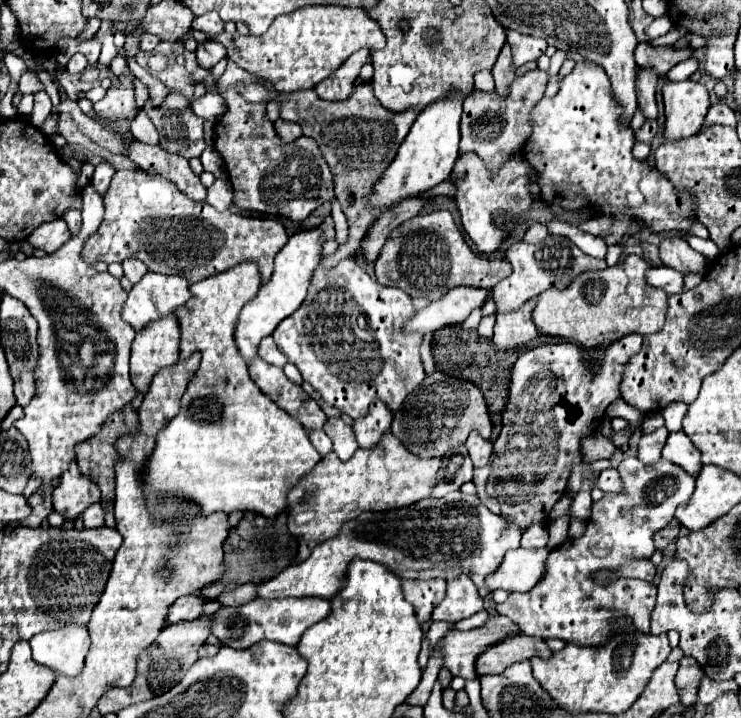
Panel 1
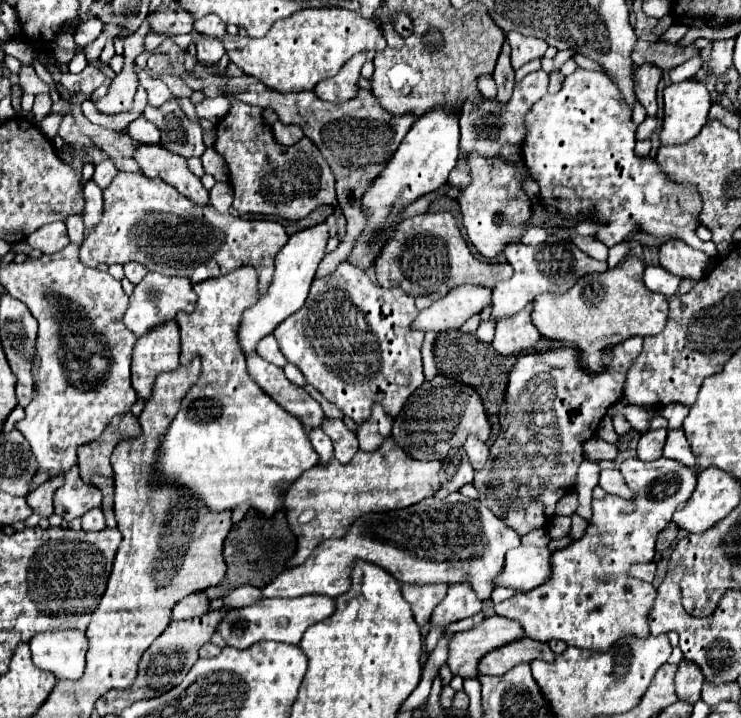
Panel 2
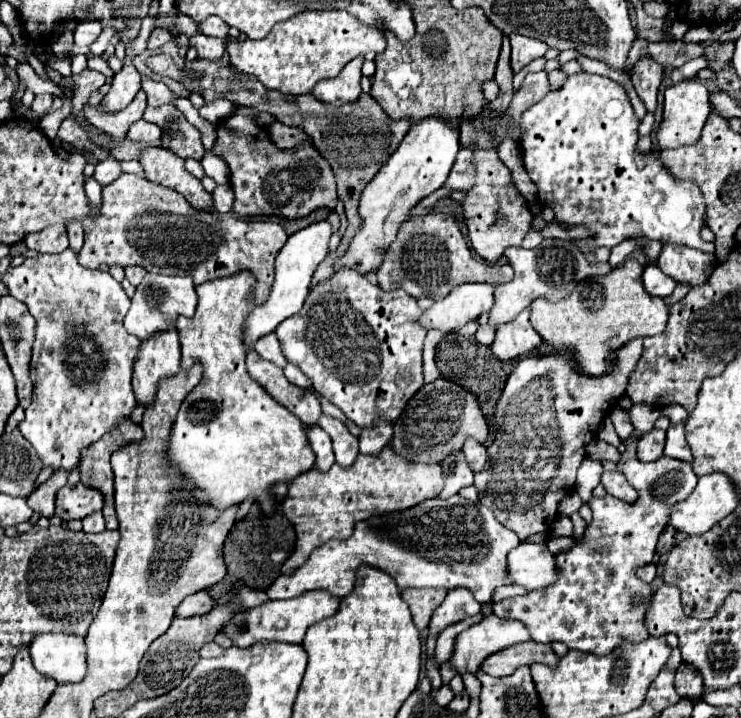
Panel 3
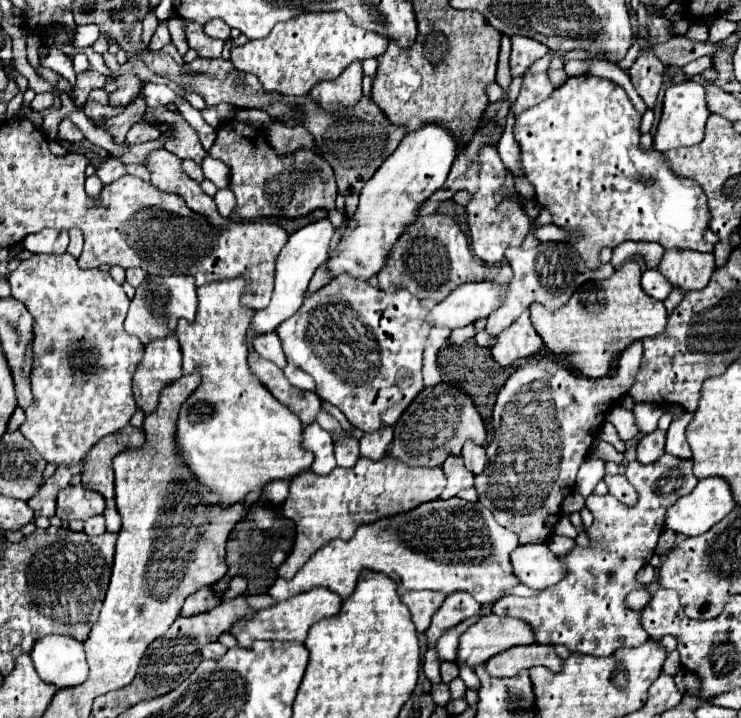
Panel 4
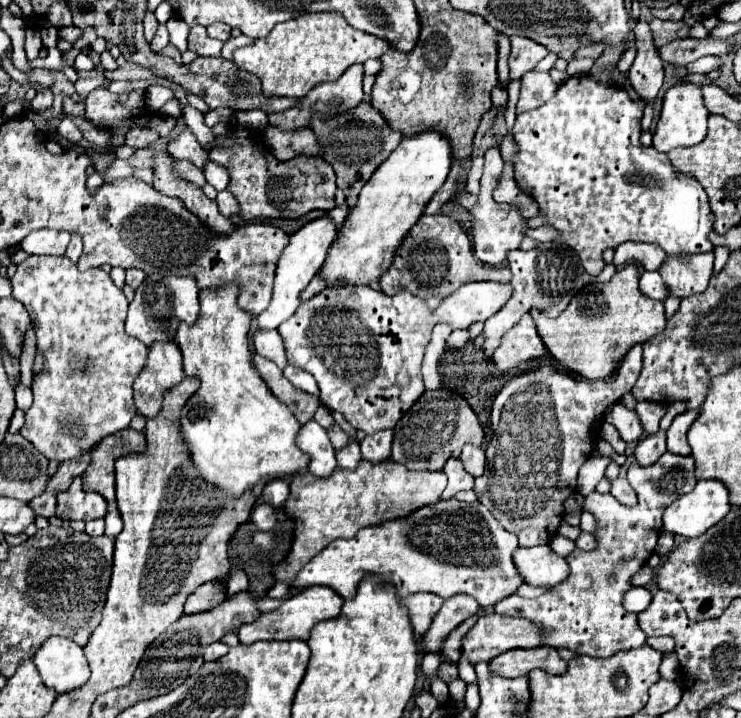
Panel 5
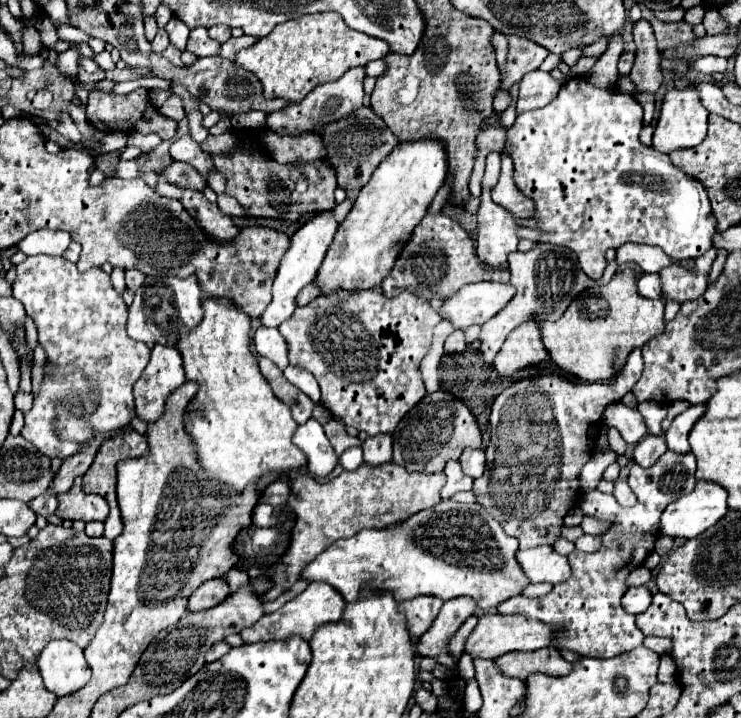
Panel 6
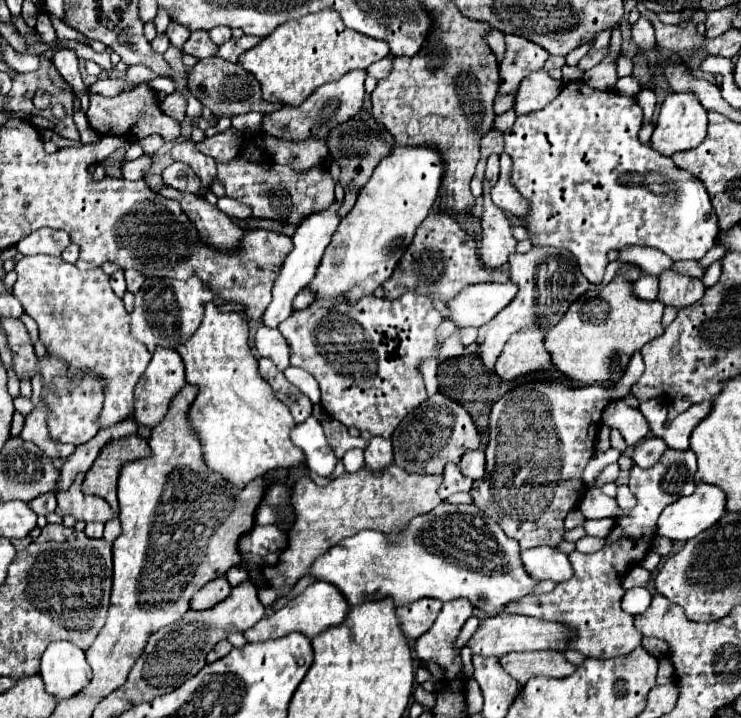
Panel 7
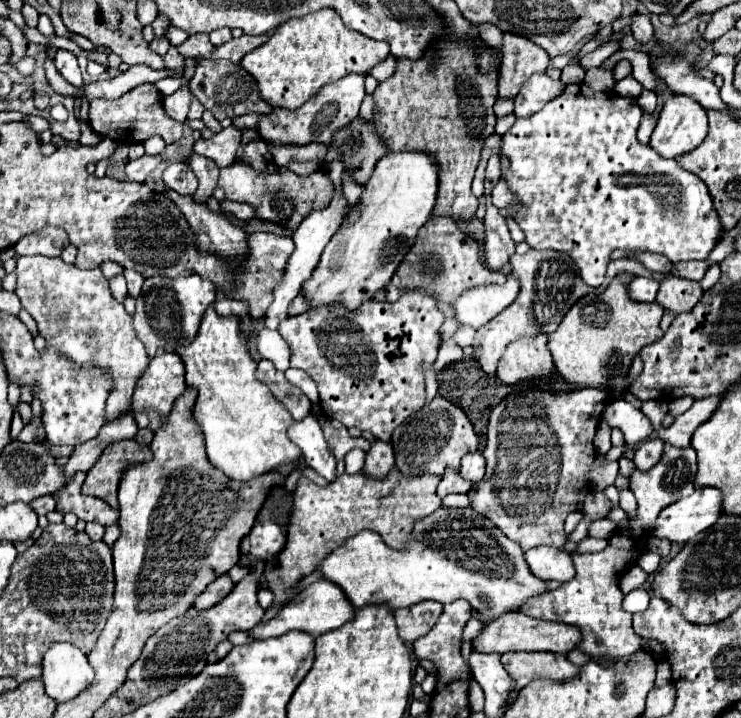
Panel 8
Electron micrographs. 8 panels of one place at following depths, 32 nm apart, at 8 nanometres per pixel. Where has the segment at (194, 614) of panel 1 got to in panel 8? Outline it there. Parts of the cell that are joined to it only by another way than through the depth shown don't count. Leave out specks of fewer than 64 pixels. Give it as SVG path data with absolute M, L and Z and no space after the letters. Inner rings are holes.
M224 574L224 576L218 576L218 578L208 586L208 590L204 590L204 594L196 598L194 608L196 608L196 610L208 610L208 608L216 606L220 600L224 600L224 598L232 592L232 588L234 588L234 582L230 580L230 576L226 576L226 574Z

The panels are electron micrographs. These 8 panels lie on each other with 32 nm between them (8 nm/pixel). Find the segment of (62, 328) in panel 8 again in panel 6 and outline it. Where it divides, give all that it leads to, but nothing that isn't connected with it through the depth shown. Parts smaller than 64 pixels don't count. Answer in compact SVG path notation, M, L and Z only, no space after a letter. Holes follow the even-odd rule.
M28 256L24 262L16 266L16 280L12 284L14 298L18 298L24 304L26 314L36 322L38 326L38 342L46 350L46 358L56 364L56 370L50 378L42 380L42 388L38 396L34 398L34 408L26 414L26 424L22 428L22 438L32 442L42 454L48 458L70 458L78 452L82 444L64 442L54 434L52 422L54 422L54 404L64 398L66 394L82 394L84 388L94 390L94 394L100 396L98 410L90 416L94 426L94 436L100 432L110 432L120 426L126 426L134 416L134 398L132 398L132 386L140 378L142 370L146 368L150 360L150 348L146 348L144 342L136 342L126 334L126 320L128 320L128 308L122 300L122 296L112 288L110 276L102 268L90 268L86 272L78 272L76 264L70 264L62 256Z

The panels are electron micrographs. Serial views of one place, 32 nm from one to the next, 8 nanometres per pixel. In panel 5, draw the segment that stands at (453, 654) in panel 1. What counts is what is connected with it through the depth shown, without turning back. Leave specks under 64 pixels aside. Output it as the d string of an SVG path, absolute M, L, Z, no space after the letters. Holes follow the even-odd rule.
M484 614L478 618L476 626L468 632L468 636L464 638L464 644L462 644L462 656L468 656L468 660L472 664L480 662L480 660L492 660L508 650L514 650L514 648L538 648L538 646L544 646L542 642L542 626L540 624L534 624L526 618L520 618L520 616L500 616L500 614Z

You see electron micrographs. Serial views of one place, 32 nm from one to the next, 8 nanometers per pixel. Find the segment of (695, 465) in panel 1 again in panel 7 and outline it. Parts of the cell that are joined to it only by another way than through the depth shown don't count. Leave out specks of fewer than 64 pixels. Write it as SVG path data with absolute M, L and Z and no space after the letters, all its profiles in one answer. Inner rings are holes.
M704 400L698 404L692 404L692 408L688 408L686 412L678 414L666 430L664 436L660 436L670 448L674 450L688 450L688 440L690 434L694 430L694 426L698 426L698 422L702 422L702 418L706 418L712 410L712 400Z

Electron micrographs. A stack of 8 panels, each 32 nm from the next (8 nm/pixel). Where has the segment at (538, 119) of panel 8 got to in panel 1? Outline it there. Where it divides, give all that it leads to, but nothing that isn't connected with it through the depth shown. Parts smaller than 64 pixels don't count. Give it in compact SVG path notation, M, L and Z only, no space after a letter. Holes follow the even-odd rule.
M590 62L590 64L576 64L572 74L564 76L560 82L560 90L552 98L542 98L532 114L530 114L530 124L534 124L530 138L524 144L524 158L532 166L532 170L538 174L538 184L540 184L540 196L546 204L560 206L564 210L576 210L576 208L586 208L594 206L598 208L604 216L610 216L614 224L610 230L602 236L604 242L618 244L620 238L628 232L630 224L634 220L642 220L648 230L654 234L682 234L684 240L698 252L702 252L708 260L716 260L720 250L712 240L702 240L698 236L690 234L690 226L696 220L696 200L690 192L678 190L664 174L656 170L654 164L648 160L636 160L632 156L634 148L634 130L630 124L622 124L624 110L614 98L614 90L610 80L606 78L602 66Z

